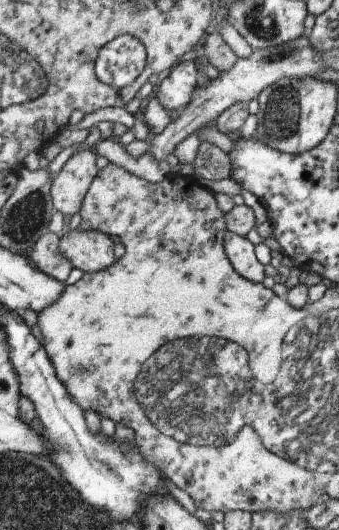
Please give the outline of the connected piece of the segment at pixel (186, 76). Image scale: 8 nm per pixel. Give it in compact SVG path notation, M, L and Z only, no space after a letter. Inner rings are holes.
M187 60L171 70L171 74L161 82L157 98L167 110L177 110L179 114L193 102L193 92L197 90L199 72L193 60Z

